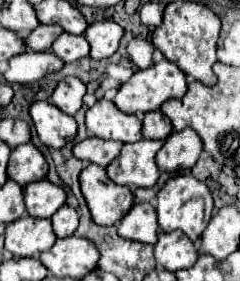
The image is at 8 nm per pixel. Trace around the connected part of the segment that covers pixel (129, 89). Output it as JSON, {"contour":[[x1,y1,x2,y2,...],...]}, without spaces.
{"contour":[[168,59,134,73,116,93,114,105,124,113,148,113,160,109,170,97,186,93,186,75]]}

